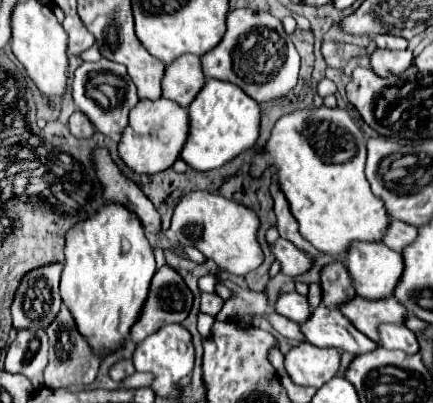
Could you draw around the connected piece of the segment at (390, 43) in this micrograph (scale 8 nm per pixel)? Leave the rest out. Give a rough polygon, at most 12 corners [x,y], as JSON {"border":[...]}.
{"border":[[379,35],[379,49],[407,49],[403,37]]}

